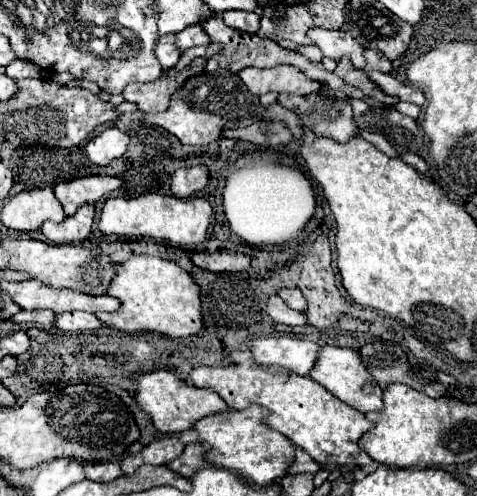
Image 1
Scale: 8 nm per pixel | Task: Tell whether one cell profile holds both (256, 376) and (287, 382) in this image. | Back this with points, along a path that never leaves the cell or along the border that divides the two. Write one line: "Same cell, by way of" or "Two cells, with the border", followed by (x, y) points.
Same cell, by way of (287, 389)

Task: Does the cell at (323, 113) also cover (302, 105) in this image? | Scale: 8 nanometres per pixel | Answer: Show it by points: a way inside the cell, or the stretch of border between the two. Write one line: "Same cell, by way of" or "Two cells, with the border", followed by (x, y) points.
Same cell, by way of (313, 108)

